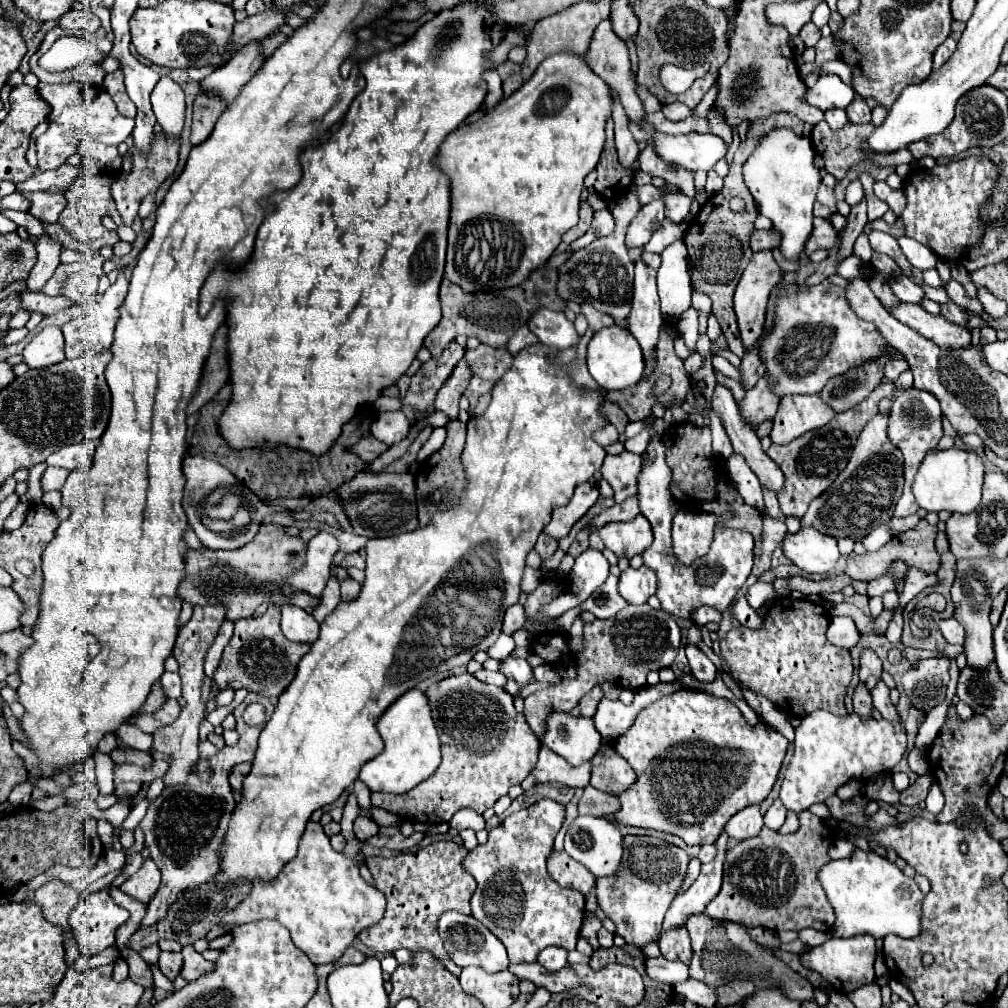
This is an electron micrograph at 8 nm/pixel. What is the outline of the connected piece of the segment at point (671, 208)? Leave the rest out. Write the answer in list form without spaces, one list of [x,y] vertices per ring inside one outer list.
[[[679,191],[670,193],[664,198],[664,204],[666,204],[666,216],[674,222],[682,222],[686,216],[688,216],[688,210],[690,210],[690,198],[684,196],[684,192]]]

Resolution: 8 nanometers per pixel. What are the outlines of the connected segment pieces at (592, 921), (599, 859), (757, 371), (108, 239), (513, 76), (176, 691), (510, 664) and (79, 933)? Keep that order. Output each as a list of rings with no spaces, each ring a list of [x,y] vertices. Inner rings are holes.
[[[591,915],[589,919],[585,919],[580,930],[580,936],[588,940],[588,944],[594,950],[600,948],[598,941],[598,931],[602,928],[602,923],[598,920],[596,915]]]
[[[578,816],[566,832],[564,838],[564,850],[568,852],[570,858],[586,866],[594,878],[604,878],[604,876],[614,876],[618,872],[620,860],[622,860],[622,834],[620,828],[600,816]]]
[[[758,344],[752,350],[746,350],[742,364],[740,364],[740,374],[742,374],[744,390],[750,390],[758,382],[758,378],[764,374],[764,366],[758,356]]]
[[[98,174],[98,176],[92,176],[92,178],[78,178],[78,180],[64,193],[68,204],[61,212],[58,222],[75,239],[79,242],[84,242],[90,250],[100,250],[102,246],[114,246],[116,242],[120,242],[118,234],[110,232],[110,230],[106,230],[102,226],[104,216],[120,216],[118,210],[116,210],[116,202],[112,198],[112,192],[110,192],[112,178],[104,176],[104,174]]]
[[[504,62],[498,66],[498,74],[502,78],[502,88],[504,88],[504,96],[508,98],[514,90],[518,90],[522,86],[522,76],[520,76],[520,64],[514,62]]]
[[[164,672],[162,674],[162,688],[164,688],[164,694],[168,698],[180,698],[182,696],[182,684],[178,672]]]
[[[508,656],[502,660],[500,664],[500,672],[504,676],[510,676],[514,678],[516,682],[520,682],[520,686],[528,686],[530,680],[532,680],[532,668],[526,660],[522,658],[514,658],[514,656]]]
[[[108,890],[82,894],[76,908],[68,914],[80,956],[94,956],[114,946],[114,932],[128,920],[128,910],[114,904]]]

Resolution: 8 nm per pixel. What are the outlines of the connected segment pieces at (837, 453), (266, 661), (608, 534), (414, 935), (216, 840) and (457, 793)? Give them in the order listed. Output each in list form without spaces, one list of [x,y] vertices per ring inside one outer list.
[[[882,382],[878,388],[874,388],[870,392],[868,398],[864,398],[854,408],[850,408],[850,410],[846,410],[842,414],[836,414],[830,420],[830,424],[826,424],[822,428],[816,428],[814,434],[806,432],[806,434],[802,434],[800,438],[792,440],[786,446],[778,446],[778,444],[770,446],[768,456],[784,472],[784,490],[782,490],[782,494],[776,494],[778,504],[780,504],[784,514],[792,514],[792,516],[798,516],[798,518],[802,518],[806,514],[808,504],[814,498],[818,498],[836,480],[836,476],[846,468],[860,430],[866,426],[866,422],[870,418],[876,416],[878,402],[882,398],[890,396],[892,392],[894,392],[892,382]]]
[[[270,606],[262,618],[244,618],[234,624],[234,636],[224,648],[222,660],[212,674],[212,684],[218,690],[246,688],[248,692],[268,698],[280,696],[294,680],[300,658],[310,650],[310,644],[290,642],[280,630],[280,608]]]
[[[638,514],[630,522],[612,522],[598,530],[606,548],[610,548],[618,558],[632,558],[642,554],[652,544],[652,528],[650,522]]]
[[[434,842],[414,854],[400,854],[394,858],[366,858],[366,866],[376,880],[376,888],[386,896],[386,914],[384,918],[360,932],[360,940],[372,952],[392,954],[398,948],[410,952],[428,950],[438,958],[446,970],[460,974],[460,968],[444,954],[440,936],[436,934],[436,920],[446,910],[458,910],[470,914],[470,898],[476,890],[476,880],[464,872],[460,862],[466,858],[466,850],[456,842]]]
[[[234,710],[234,716],[236,716],[236,730],[240,734],[240,740],[236,746],[222,748],[214,758],[210,758],[212,780],[198,782],[198,776],[194,774],[194,768],[192,768],[188,782],[180,786],[164,788],[162,794],[148,806],[148,812],[140,822],[146,850],[150,852],[150,858],[156,862],[156,866],[160,866],[162,884],[160,884],[160,890],[150,900],[146,908],[146,916],[142,918],[138,928],[148,928],[164,920],[168,906],[176,902],[180,894],[192,892],[196,890],[196,886],[210,882],[220,868],[218,850],[224,842],[228,820],[234,810],[234,798],[230,796],[228,774],[234,764],[254,760],[256,742],[262,730],[262,726],[248,726],[242,720],[242,710]]]
[[[464,672],[460,676],[450,676],[440,682],[434,682],[426,690],[426,696],[442,744],[442,762],[428,780],[420,782],[416,788],[412,788],[406,794],[384,794],[384,792],[372,794],[372,804],[376,808],[384,808],[412,822],[424,822],[424,824],[450,822],[450,818],[460,808],[472,808],[478,814],[482,814],[486,808],[492,808],[498,798],[508,794],[510,786],[520,784],[532,772],[532,768],[536,768],[540,740],[528,726],[524,714],[516,712],[514,698],[504,688],[484,684],[476,680],[472,674]]]

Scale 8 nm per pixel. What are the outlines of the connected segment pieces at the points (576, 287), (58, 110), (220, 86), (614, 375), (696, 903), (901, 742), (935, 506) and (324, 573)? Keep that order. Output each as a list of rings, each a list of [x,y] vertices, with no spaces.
[[[628,192],[616,204],[610,206],[610,212],[616,216],[616,230],[606,236],[594,240],[590,246],[578,250],[564,266],[560,266],[560,280],[558,280],[558,294],[566,302],[588,302],[596,310],[610,314],[614,320],[624,320],[630,314],[632,306],[632,280],[634,280],[634,266],[628,258],[628,250],[624,248],[624,234],[630,220],[640,210],[640,202],[634,192]]]
[[[70,82],[70,84],[40,84],[38,92],[50,104],[48,130],[36,140],[38,170],[54,170],[62,166],[68,156],[78,152],[78,142],[82,138],[94,138],[102,144],[118,146],[130,136],[134,128],[134,118],[122,116],[104,88]]]
[[[252,40],[246,46],[242,46],[220,70],[212,72],[206,80],[200,82],[202,90],[216,92],[226,102],[232,102],[240,88],[256,74],[256,70],[264,64],[264,50],[262,50],[262,40]]]
[[[616,324],[598,330],[588,344],[588,370],[604,390],[624,390],[636,386],[644,370],[642,350],[636,338],[626,328],[620,328]]]
[[[722,832],[716,846],[718,846],[718,856],[714,858],[714,862],[702,864],[702,872],[696,878],[696,882],[684,890],[682,894],[678,894],[672,902],[672,906],[666,912],[664,924],[660,934],[654,938],[658,942],[658,938],[662,938],[662,934],[668,928],[682,928],[686,918],[692,914],[702,914],[704,908],[708,906],[710,900],[714,900],[714,896],[720,890],[722,884],[722,860],[724,860],[724,852],[726,852],[726,842],[728,842],[728,834]]]
[[[814,710],[812,714],[806,714],[802,718],[802,724],[796,728],[796,740],[794,740],[794,756],[788,764],[788,770],[784,774],[782,786],[780,786],[780,798],[782,804],[792,812],[808,810],[808,806],[816,802],[824,802],[828,796],[834,796],[840,786],[844,786],[848,780],[868,780],[874,774],[890,772],[904,756],[906,752],[906,730],[904,722],[888,722],[886,718],[874,720],[874,718],[860,718],[858,714],[846,714],[836,716],[826,710]]]
[[[964,448],[932,450],[924,456],[924,462],[920,462],[920,468],[912,484],[912,494],[918,506],[926,508],[928,512],[948,510],[968,514],[976,510],[980,502],[982,484],[984,484],[984,464],[976,452]]]
[[[320,532],[308,542],[308,562],[302,572],[294,572],[292,584],[300,592],[308,592],[312,596],[320,596],[328,578],[334,554],[340,550],[340,542],[330,532]]]

